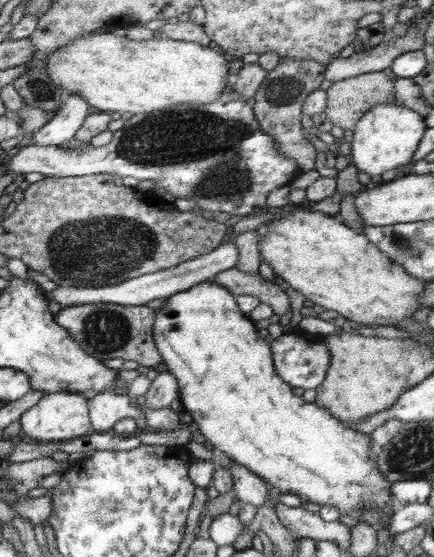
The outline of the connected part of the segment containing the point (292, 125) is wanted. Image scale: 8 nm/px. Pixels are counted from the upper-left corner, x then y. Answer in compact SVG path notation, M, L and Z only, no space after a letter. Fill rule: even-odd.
M281 58L275 69L268 71L254 97L254 114L275 142L279 151L297 162L300 171L314 171L317 149L304 137L301 125L303 102L309 93L319 89L325 79L326 66L314 60L293 60Z

